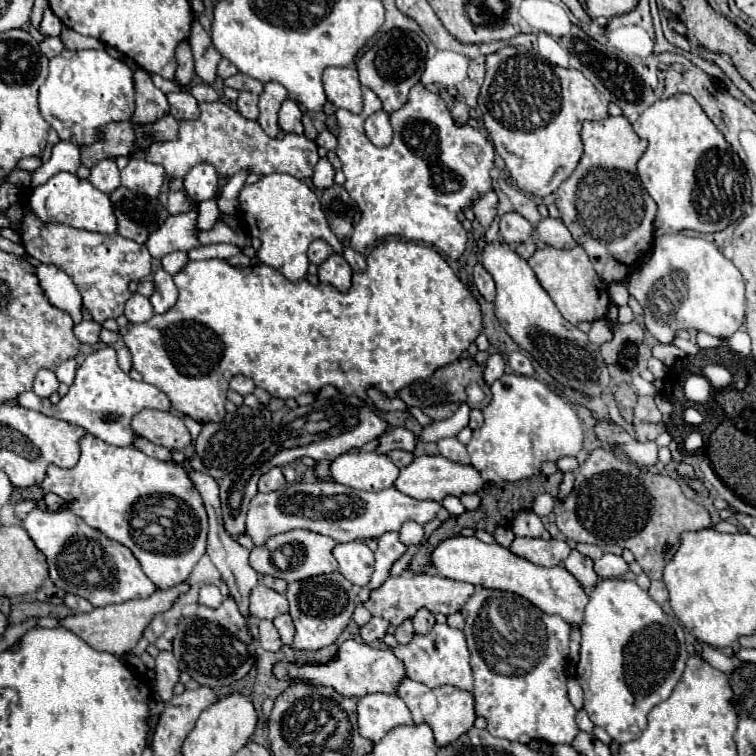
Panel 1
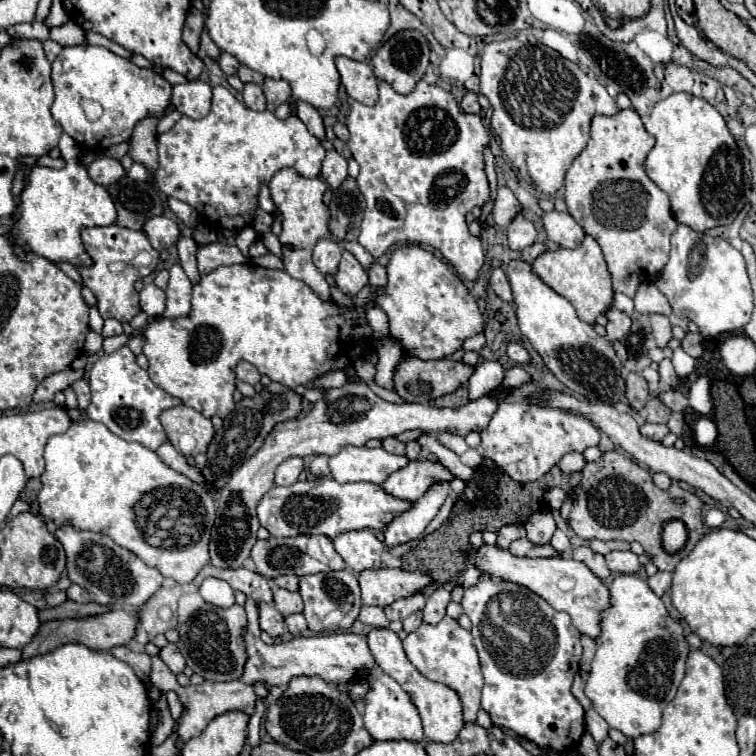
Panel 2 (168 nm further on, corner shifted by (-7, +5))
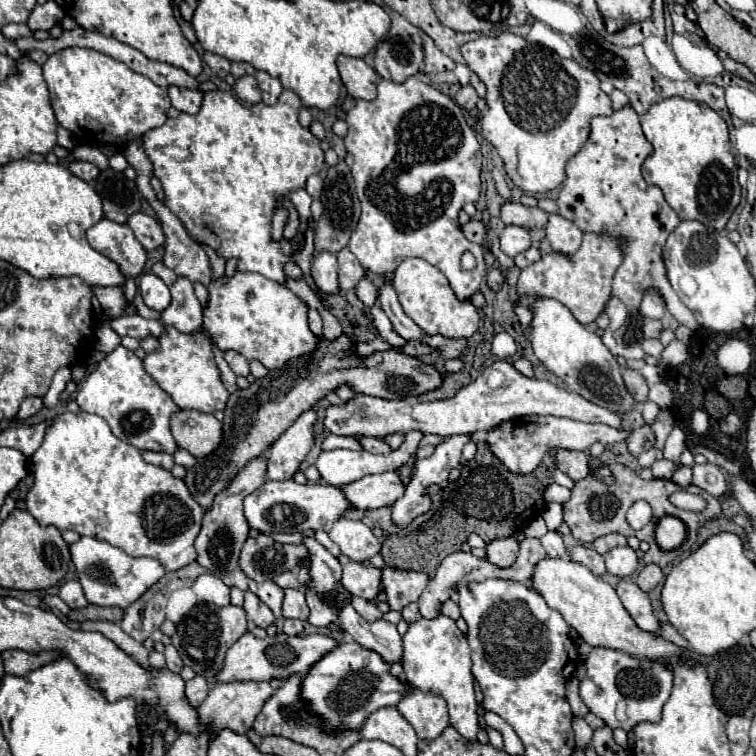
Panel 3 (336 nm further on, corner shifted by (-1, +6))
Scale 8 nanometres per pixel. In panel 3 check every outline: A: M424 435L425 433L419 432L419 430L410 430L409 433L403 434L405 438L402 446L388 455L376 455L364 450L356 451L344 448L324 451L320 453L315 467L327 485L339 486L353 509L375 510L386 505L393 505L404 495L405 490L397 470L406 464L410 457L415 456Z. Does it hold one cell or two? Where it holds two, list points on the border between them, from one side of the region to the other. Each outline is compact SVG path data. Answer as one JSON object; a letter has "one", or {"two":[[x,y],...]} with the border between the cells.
{"A":{"two":[[396,470],[366,474],[339,486]]}}

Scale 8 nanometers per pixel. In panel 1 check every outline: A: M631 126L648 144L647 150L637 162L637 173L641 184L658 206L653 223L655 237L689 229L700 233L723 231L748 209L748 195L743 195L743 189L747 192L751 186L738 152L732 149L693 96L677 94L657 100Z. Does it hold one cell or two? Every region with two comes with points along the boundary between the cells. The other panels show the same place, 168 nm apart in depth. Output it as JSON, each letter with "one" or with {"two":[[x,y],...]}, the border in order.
{"A":"one"}

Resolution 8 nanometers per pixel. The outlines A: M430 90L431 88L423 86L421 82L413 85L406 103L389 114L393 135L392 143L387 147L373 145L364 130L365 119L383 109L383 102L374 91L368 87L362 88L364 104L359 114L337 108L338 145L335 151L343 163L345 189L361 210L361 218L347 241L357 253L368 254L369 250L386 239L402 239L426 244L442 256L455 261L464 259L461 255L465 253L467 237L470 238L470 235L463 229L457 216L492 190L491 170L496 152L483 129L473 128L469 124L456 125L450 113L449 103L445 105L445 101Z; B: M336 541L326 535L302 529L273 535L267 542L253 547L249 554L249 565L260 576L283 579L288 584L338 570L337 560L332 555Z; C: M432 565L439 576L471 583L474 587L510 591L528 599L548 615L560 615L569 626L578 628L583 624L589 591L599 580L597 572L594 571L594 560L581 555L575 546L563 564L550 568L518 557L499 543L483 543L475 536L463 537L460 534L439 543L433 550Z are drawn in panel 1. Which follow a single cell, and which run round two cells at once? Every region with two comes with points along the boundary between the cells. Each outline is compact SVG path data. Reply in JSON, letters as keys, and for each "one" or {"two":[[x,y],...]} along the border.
{"A":"one","B":"one","C":{"two":[[562,565],[574,578],[588,591]]}}

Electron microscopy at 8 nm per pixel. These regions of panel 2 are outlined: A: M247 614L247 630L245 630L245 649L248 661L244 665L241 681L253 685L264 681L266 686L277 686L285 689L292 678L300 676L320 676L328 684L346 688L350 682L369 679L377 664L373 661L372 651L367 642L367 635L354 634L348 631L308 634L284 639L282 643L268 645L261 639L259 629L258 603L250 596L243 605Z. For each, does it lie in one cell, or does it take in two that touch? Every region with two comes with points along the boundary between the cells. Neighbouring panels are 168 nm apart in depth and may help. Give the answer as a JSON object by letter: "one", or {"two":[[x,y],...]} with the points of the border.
{"A":"one"}

